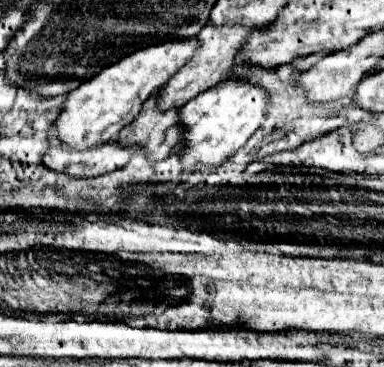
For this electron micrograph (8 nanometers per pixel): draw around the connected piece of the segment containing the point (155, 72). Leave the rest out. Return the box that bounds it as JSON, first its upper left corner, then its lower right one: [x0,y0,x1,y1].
[54,40,198,150]

